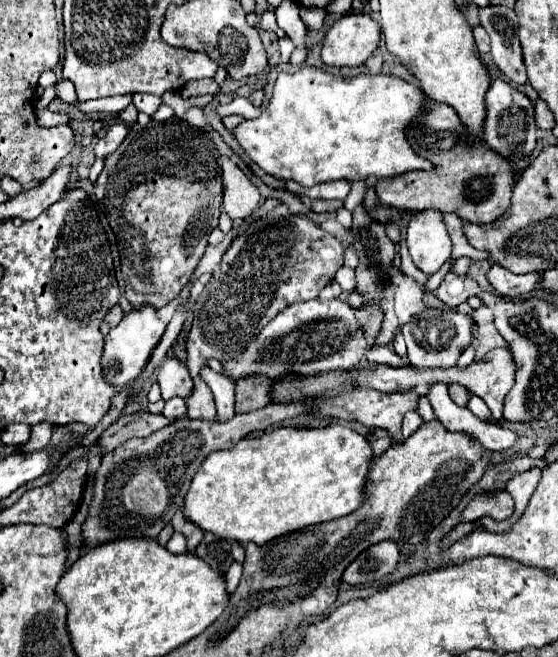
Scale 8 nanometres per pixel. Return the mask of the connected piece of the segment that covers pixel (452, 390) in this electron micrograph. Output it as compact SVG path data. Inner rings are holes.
M449 385L449 395L451 395L451 399L459 405L459 407L465 407L467 405L467 391L461 387L461 385Z

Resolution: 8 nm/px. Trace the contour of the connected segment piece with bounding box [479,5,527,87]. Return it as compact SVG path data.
M503 5L479 7L479 21L491 37L491 55L495 65L515 85L521 87L523 83L527 83L515 11Z

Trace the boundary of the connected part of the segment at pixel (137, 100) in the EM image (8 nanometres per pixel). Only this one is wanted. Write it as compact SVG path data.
M137 93L132 96L132 103L136 106L138 111L152 115L162 104L162 97Z

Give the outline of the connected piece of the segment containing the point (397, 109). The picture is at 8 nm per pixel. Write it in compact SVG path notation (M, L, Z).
M301 67L295 73L279 73L269 105L263 109L261 117L243 121L235 127L233 135L247 155L269 175L277 179L293 179L303 187L313 187L317 183L345 179L359 181L375 175L377 179L395 177L407 171L431 171L431 163L417 155L407 141L407 129L425 111L429 97L415 85L393 77L393 75L355 75L337 77L319 67Z

